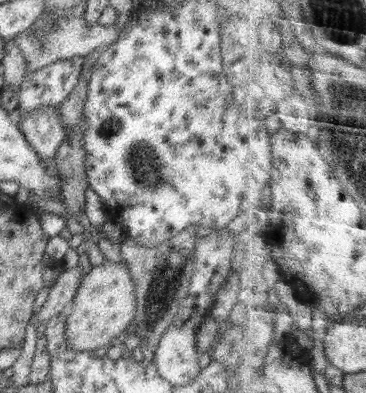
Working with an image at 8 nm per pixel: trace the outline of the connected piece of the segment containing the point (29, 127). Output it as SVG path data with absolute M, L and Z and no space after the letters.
M42 107L30 114L23 112L17 124L43 164L56 163L57 151L66 138L60 110Z

